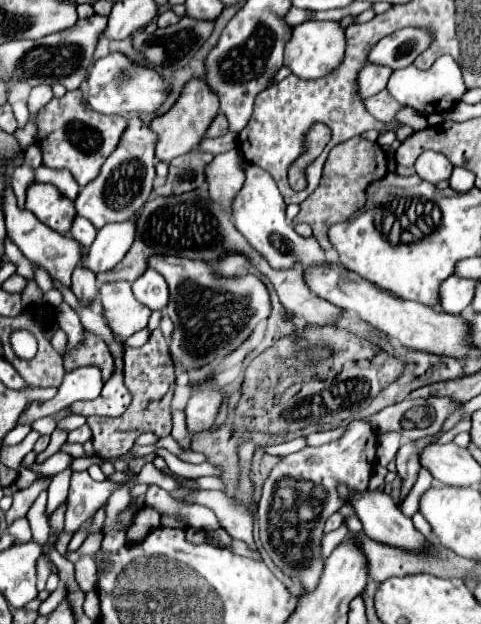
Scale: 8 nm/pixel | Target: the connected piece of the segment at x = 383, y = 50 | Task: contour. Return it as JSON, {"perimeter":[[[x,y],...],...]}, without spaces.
{"perimeter":[[[406,27],[380,39],[368,57],[368,63],[388,65],[390,69],[404,69],[432,45],[432,31],[426,27]]]}

